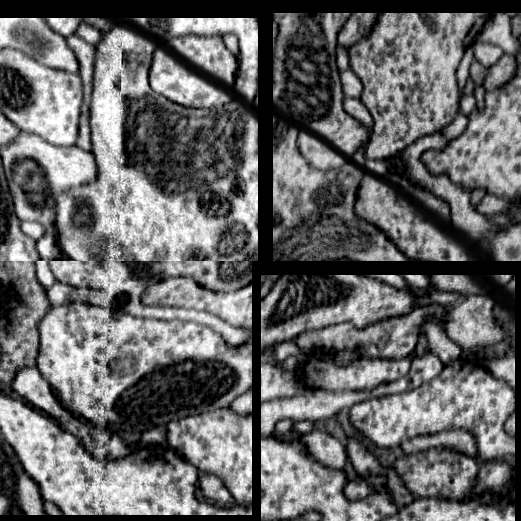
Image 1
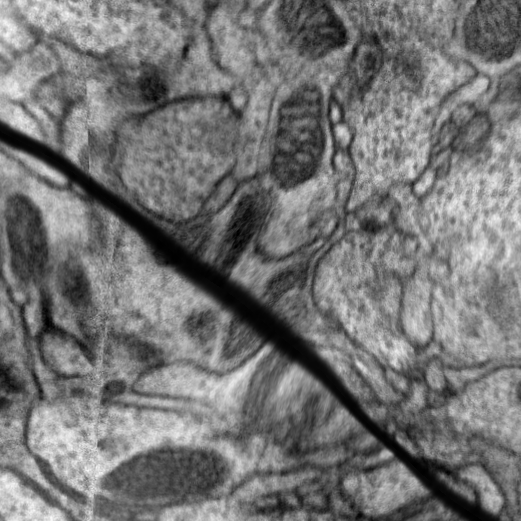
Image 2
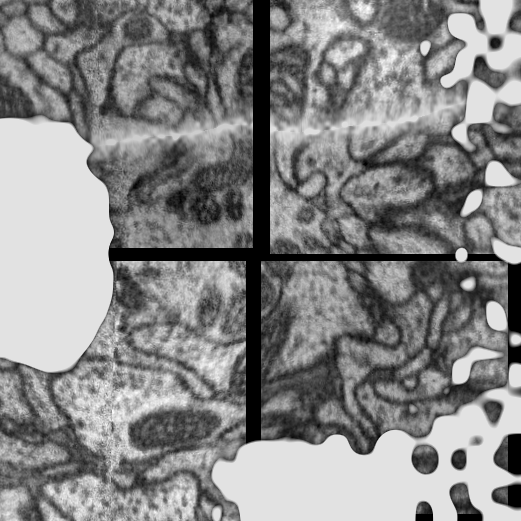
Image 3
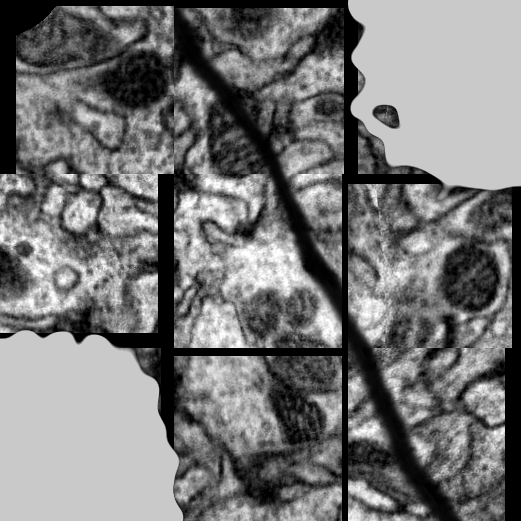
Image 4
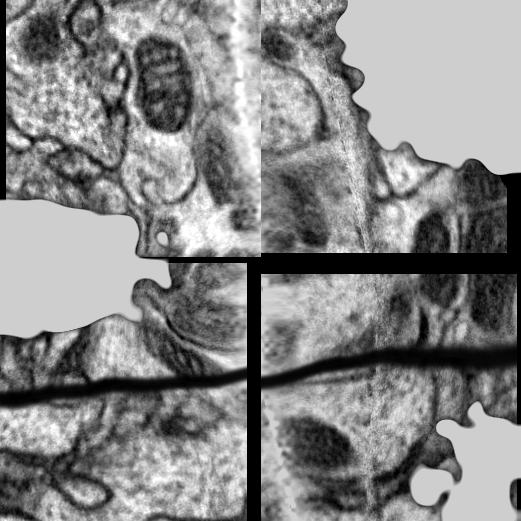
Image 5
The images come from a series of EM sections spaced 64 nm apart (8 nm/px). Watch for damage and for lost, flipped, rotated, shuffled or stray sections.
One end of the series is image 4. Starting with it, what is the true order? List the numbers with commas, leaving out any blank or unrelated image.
4, 3, 5, 2, 1

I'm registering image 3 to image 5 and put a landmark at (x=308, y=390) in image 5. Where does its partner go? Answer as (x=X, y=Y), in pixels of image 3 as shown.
(x=176, y=377)

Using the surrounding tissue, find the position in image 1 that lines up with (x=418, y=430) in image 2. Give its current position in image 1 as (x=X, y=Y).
(x=458, y=324)

